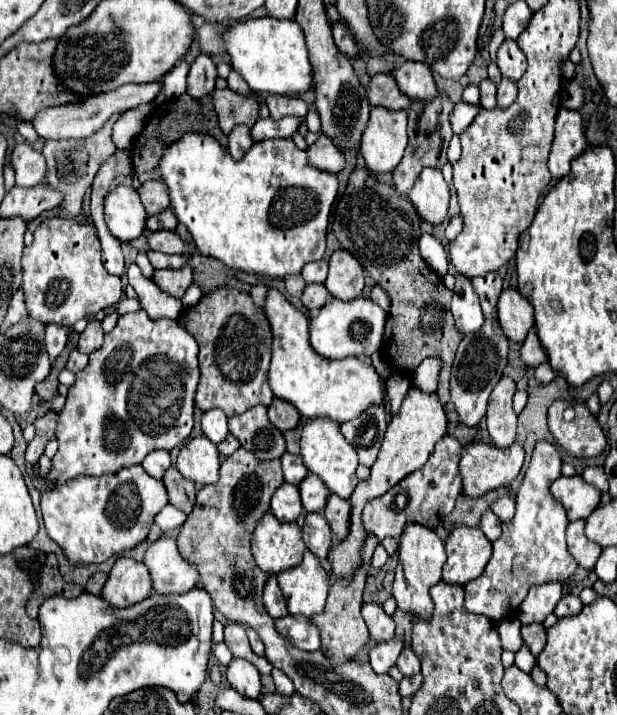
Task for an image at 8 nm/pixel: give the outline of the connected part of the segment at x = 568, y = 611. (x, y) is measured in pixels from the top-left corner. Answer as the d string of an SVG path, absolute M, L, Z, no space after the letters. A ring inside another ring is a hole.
M564 595L564 597L560 599L560 603L556 605L556 609L554 609L554 615L556 615L556 617L568 617L568 615L580 613L582 607L584 607L584 605L582 605L580 597L576 597L576 595Z

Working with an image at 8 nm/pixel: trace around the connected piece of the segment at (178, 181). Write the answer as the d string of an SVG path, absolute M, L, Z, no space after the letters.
M190 131L166 147L158 163L158 171L160 179L168 187L170 209L178 217L178 223L188 227L192 241L202 255L214 257L232 269L278 279L284 279L290 273L300 273L304 263L322 259L338 179L336 175L314 171L314 167L308 165L306 153L298 149L292 139L268 139L254 143L240 161L234 161L228 149L224 149L212 135Z

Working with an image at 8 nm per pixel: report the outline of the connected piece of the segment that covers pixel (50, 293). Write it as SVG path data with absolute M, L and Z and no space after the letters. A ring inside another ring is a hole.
M52 217L34 229L34 243L22 257L22 291L28 315L42 323L60 323L72 327L86 315L112 307L122 297L120 277L110 275L102 263L100 239L94 225L82 225L72 219Z

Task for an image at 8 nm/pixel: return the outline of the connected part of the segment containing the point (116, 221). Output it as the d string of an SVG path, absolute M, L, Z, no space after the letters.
M118 185L104 199L104 219L118 241L132 241L146 229L146 211L136 189Z

